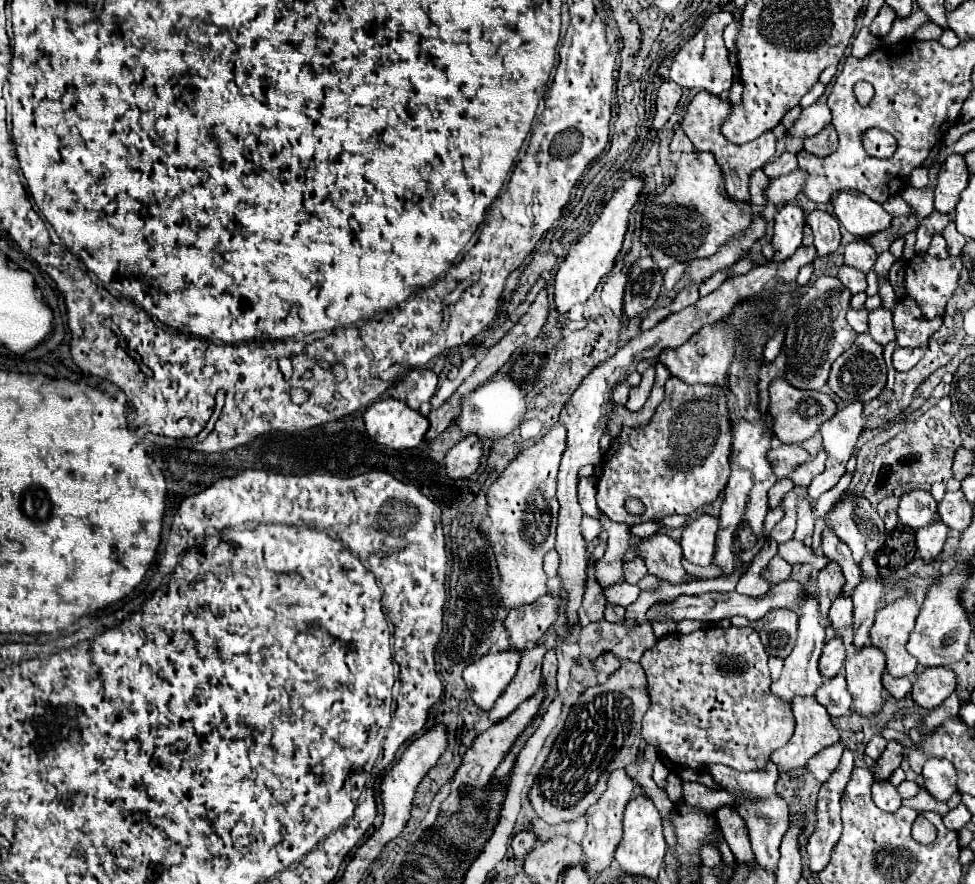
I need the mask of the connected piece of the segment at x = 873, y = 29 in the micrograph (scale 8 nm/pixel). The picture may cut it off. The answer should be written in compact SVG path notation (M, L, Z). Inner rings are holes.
M882 6L882 10L878 12L878 16L874 18L874 22L870 24L870 34L878 36L878 38L886 36L890 32L894 20L896 20L896 14L888 6Z

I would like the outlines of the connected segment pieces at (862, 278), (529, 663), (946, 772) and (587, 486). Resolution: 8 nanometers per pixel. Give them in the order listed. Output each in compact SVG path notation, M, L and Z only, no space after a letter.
M842 266L838 270L838 278L840 282L852 292L852 294L858 294L858 292L864 292L866 290L866 274L856 270L856 268L850 268L850 266Z
M536 646L532 650L522 652L522 660L516 676L504 688L502 698L498 698L494 708L488 712L488 718L492 720L492 724L504 720L508 714L512 714L518 708L518 704L522 704L524 700L528 700L538 692L538 686L542 682L544 654L546 654L546 646Z
M930 758L922 770L924 788L940 802L946 802L956 792L954 766L944 758Z
M579 478L578 501L585 514L599 516L601 514L596 502L596 480L594 486L591 478Z

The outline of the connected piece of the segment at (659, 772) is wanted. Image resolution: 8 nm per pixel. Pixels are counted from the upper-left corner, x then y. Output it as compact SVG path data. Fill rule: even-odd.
M658 760L656 764L654 764L654 782L658 784L658 786L662 786L664 788L664 784L666 784L666 776L670 774L670 768L662 762L662 760Z

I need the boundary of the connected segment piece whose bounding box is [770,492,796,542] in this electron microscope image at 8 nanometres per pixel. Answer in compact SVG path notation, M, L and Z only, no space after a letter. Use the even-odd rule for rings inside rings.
M788 492L784 498L784 508L786 508L786 516L774 526L774 530L770 532L770 538L774 538L776 542L788 542L794 534L794 526L796 526L796 496L794 492Z

